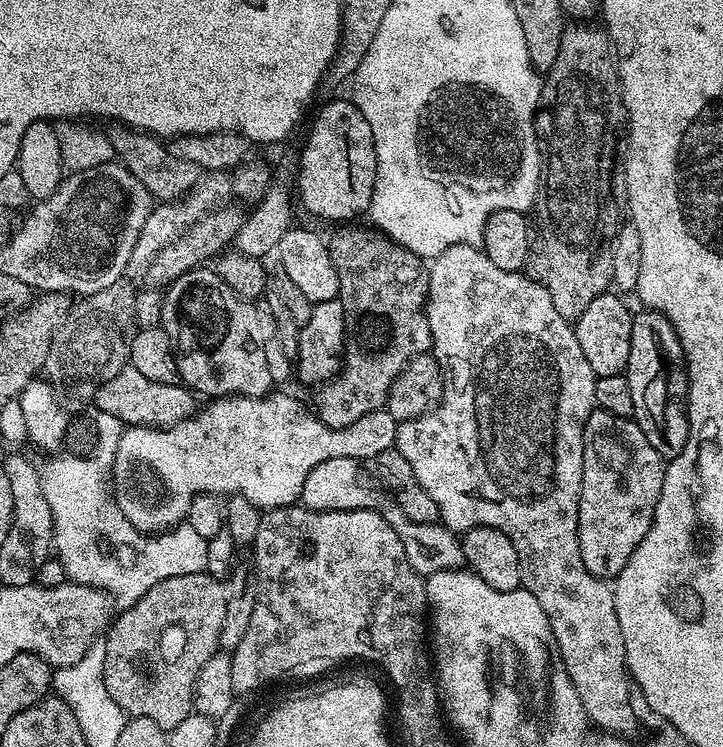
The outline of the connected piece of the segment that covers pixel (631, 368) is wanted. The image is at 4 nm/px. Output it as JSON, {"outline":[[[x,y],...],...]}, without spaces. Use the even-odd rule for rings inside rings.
{"outline":[[[651,310],[637,311],[632,318],[632,329],[630,330],[630,358],[626,375],[630,382],[630,399],[634,402],[634,410],[631,419],[646,434],[646,442],[658,450],[665,461],[677,459],[688,441],[688,402],[682,402],[682,416],[672,414],[672,424],[662,424],[662,362],[658,358],[658,346],[656,338],[646,324],[646,320],[661,320],[664,315]]]}

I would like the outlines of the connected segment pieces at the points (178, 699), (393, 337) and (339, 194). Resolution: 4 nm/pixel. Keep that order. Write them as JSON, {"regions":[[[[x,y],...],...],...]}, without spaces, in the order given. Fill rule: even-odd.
{"regions":[[[[207,571],[198,574],[182,574],[174,578],[166,578],[162,582],[158,582],[150,590],[146,590],[146,594],[142,594],[142,598],[131,601],[127,605],[128,608],[124,613],[117,615],[111,621],[110,627],[107,629],[106,637],[108,641],[104,644],[104,652],[102,651],[102,659],[104,661],[104,685],[106,690],[110,692],[110,698],[114,698],[114,702],[118,702],[118,706],[129,717],[139,718],[141,720],[149,720],[154,722],[159,728],[171,730],[179,726],[179,724],[190,715],[192,706],[192,694],[196,687],[196,680],[200,672],[203,670],[204,663],[218,650],[219,634],[222,630],[223,620],[227,618],[227,608],[229,606],[229,589],[226,587],[224,580],[215,580],[214,577],[208,575]]],[[[356,226],[341,227],[344,229],[328,244],[330,262],[334,262],[334,270],[338,270],[338,298],[344,307],[344,362],[331,380],[315,389],[314,411],[321,422],[331,428],[345,428],[366,414],[381,411],[387,405],[388,391],[394,386],[396,375],[412,357],[425,355],[432,347],[430,326],[424,313],[426,268],[421,257],[375,231],[363,232],[352,227]]],[[[351,99],[332,100],[329,104],[324,104],[320,108],[320,113],[316,116],[316,121],[312,124],[312,129],[308,132],[308,141],[305,142],[304,148],[298,152],[298,173],[300,172],[300,200],[304,203],[304,208],[308,212],[313,212],[316,216],[321,216],[324,220],[344,220],[340,222],[352,222],[355,216],[364,216],[368,211],[370,202],[372,201],[372,191],[374,190],[374,182],[376,181],[376,147],[374,146],[374,138],[370,134],[370,122],[366,122],[366,118],[362,118],[362,114],[357,110],[356,105]]]]}

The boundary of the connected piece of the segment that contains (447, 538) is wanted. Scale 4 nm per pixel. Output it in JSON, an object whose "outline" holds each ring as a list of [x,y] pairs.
{"outline":[[[329,458],[326,462],[314,466],[300,491],[303,507],[312,508],[315,512],[353,512],[363,508],[376,512],[382,518],[386,518],[394,534],[398,534],[410,566],[422,577],[433,576],[442,570],[460,568],[464,564],[464,551],[460,549],[457,533],[451,528],[444,527],[440,522],[434,524],[410,522],[410,518],[402,514],[400,507],[387,492],[381,490],[375,483],[363,480],[366,472],[360,468],[363,468],[361,463],[350,458]]]}

